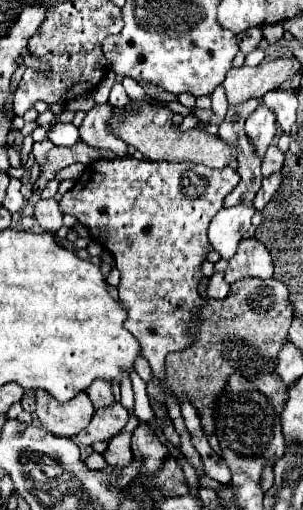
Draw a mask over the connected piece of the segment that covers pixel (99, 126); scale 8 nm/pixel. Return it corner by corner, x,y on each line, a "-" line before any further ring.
109,103
105,105
95,105
87,115
83,125
79,127
81,139
91,145
91,147
99,147
99,149
109,149
113,151
117,157
125,157
127,153
127,145
121,137
111,135
109,131
109,119
111,119
113,107

